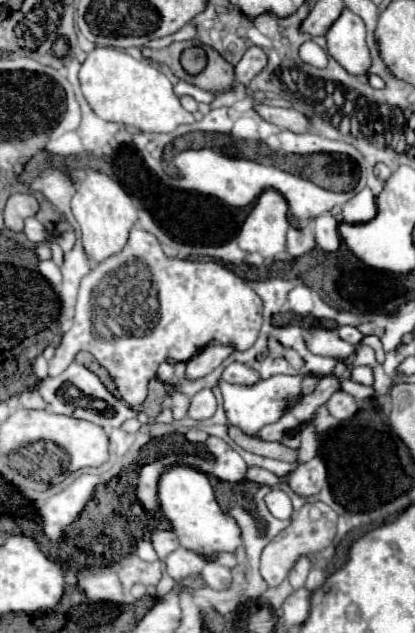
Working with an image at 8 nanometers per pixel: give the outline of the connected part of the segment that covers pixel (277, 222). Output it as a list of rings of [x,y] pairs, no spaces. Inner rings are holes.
[[[264,190],[250,214],[246,216],[240,234],[238,244],[244,252],[258,252],[264,258],[272,258],[286,248],[286,230],[288,224],[288,206],[282,194],[276,190]]]

